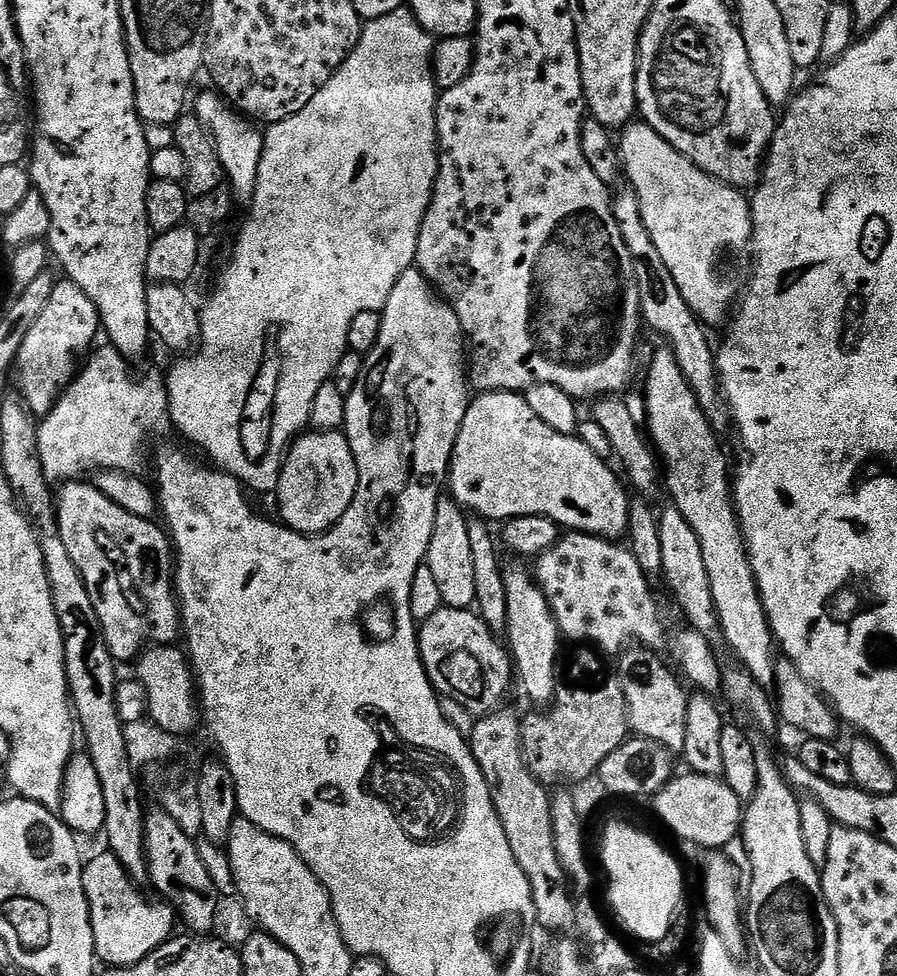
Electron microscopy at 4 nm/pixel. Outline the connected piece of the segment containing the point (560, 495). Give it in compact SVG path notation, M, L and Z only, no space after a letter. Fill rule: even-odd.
M486 392L477 395L469 403L466 418L462 418L462 426L458 430L458 438L452 451L452 463L448 469L446 488L453 500L462 509L467 510L473 517L483 518L488 522L493 522L492 520L507 522L516 516L540 515L553 520L561 529L586 532L589 536L602 536L606 540L616 542L628 531L630 495L628 496L629 489L626 487L625 481L619 475L616 477L612 473L610 465L608 460L598 458L598 454L594 454L594 450L590 450L590 446L586 446L586 442L582 442L579 435L567 436L566 434L558 434L558 430L550 430L550 426L546 426L546 422L542 422L542 418L538 418L538 414L534 414L534 410L530 410L530 406L524 400L523 395L514 392Z

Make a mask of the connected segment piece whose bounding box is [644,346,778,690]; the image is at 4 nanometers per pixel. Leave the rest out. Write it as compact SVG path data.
M666 346L652 356L648 377L644 380L644 412L648 415L646 432L662 461L663 475L668 475L671 503L694 526L702 546L702 559L710 577L719 629L732 647L739 663L756 681L768 690L777 683L776 656L772 627L768 625L754 570L748 561L748 548L736 516L734 484L730 479L730 464L716 441L717 429L702 414L694 390L682 378L674 354Z

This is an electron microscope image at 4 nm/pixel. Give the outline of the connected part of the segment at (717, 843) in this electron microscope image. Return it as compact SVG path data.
M691 770L685 776L673 775L672 781L657 792L654 797L656 816L677 836L688 844L697 844L700 850L724 850L728 843L737 839L742 832L744 808L726 786L724 779L718 776L703 776Z

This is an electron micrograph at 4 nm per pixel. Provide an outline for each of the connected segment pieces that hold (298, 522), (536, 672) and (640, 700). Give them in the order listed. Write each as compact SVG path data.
M305 431L296 437L292 447L284 457L284 465L280 467L280 481L274 493L274 499L280 503L279 519L289 528L305 534L326 532L339 522L342 514L354 502L354 494L358 490L358 462L354 462L354 454L350 450L350 442L343 431L318 432Z
M509 558L503 561L506 586L506 618L508 630L506 644L510 649L514 676L520 680L520 688L536 704L551 705L556 696L556 659L560 656L562 637L554 614L550 610L544 592L536 583L533 573L523 559Z
M656 656L642 657L636 684L630 682L624 684L628 726L639 739L653 740L669 752L680 754L683 753L686 742L686 710L690 692L682 683L681 677L674 671L673 665L665 660L659 660Z

